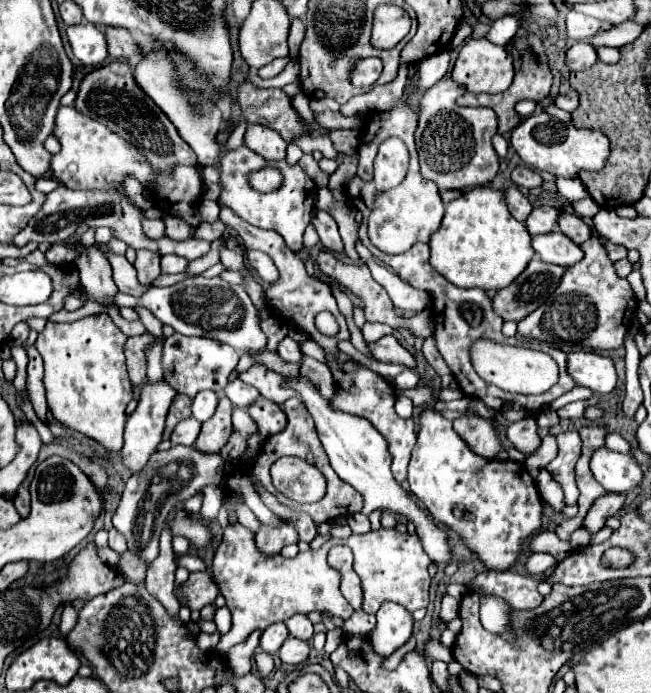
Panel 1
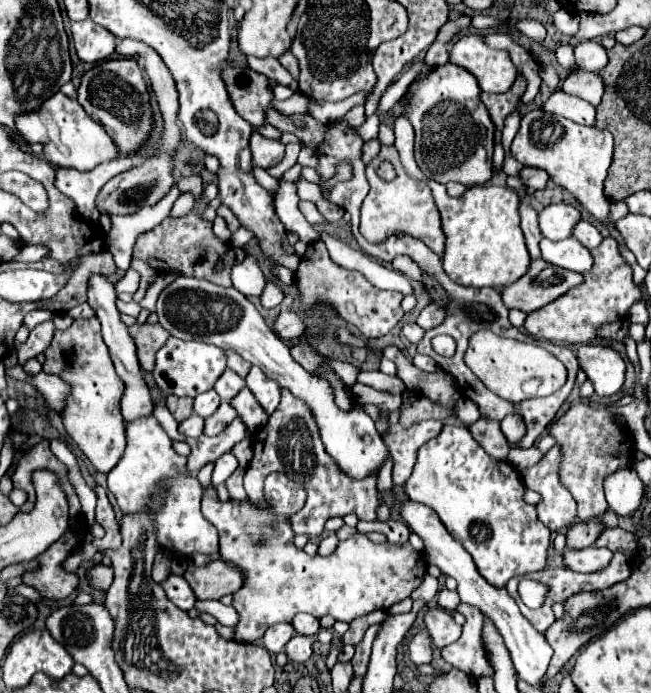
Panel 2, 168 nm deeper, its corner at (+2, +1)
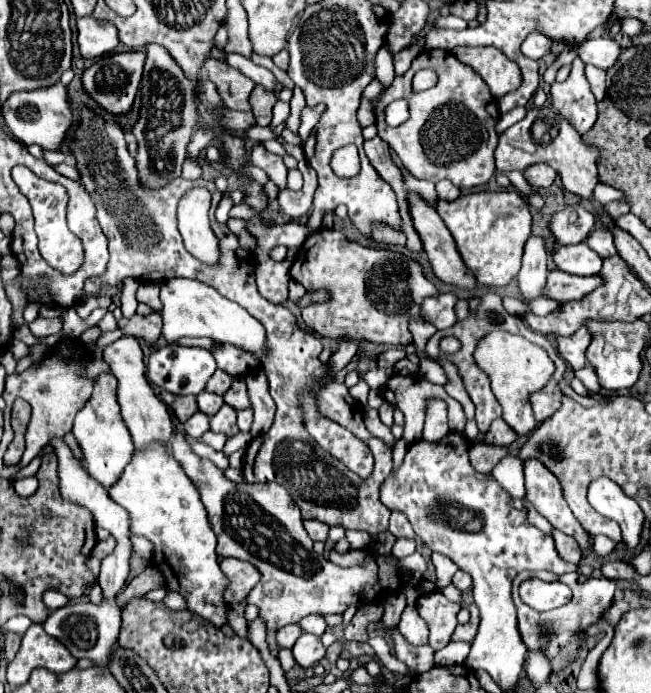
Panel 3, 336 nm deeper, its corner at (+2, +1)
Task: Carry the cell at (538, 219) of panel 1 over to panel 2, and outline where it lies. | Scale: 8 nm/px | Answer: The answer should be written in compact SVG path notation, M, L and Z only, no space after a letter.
M566 203L548 205L538 217L540 217L542 235L552 241L562 241L572 237L574 225L578 225L578 221L582 219L580 211Z

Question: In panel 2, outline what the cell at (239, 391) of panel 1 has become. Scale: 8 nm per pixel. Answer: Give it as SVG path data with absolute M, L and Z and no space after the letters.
M226 369L226 371L222 373L222 377L216 381L214 389L216 389L216 393L220 395L222 401L230 401L230 397L236 397L236 393L238 393L244 385L246 385L246 383L244 383L244 379L242 379L238 373L234 373L232 369Z

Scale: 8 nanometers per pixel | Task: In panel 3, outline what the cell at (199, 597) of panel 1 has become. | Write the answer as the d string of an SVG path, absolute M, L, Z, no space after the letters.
M222 559L220 569L228 577L228 587L224 591L226 603L244 603L250 589L260 581L258 569L248 561Z

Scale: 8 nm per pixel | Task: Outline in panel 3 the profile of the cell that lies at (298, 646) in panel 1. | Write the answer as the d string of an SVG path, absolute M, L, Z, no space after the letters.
M302 633L300 639L292 647L294 659L300 667L316 665L324 657L324 651L326 651L326 647L322 645L322 641L314 635L308 635L308 633Z

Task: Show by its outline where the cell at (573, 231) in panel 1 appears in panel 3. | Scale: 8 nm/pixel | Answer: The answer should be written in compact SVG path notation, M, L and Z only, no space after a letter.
M594 227L586 239L588 247L594 249L600 257L610 257L610 255L616 255L616 249L614 249L614 239L612 239L612 233L602 229L602 227Z

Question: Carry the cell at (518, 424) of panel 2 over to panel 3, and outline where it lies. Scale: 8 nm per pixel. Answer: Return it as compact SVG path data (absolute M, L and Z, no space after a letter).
M492 331L478 341L474 359L476 359L476 365L490 377L492 393L496 395L504 411L502 419L516 431L516 435L532 433L536 427L536 421L534 421L528 397L534 391L544 389L554 375L554 363L548 357L548 353L542 347L526 341L524 337L504 333L504 331Z

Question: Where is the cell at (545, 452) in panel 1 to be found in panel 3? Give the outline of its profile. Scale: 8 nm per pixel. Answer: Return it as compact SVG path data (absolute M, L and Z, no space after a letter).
M476 443L470 447L470 463L480 473L490 473L494 465L498 465L498 461L502 461L506 455L510 455L506 447L494 447L486 443Z

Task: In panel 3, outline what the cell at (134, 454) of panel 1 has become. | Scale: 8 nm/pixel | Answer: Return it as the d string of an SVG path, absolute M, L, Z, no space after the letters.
M158 441L150 447L150 451L134 451L132 461L108 489L108 495L128 511L130 533L142 535L154 543L152 565L162 571L166 587L178 591L186 599L190 611L222 627L222 623L226 623L228 607L222 601L222 591L226 589L228 579L216 561L216 535L208 523L206 509L194 483L186 477L168 447Z

